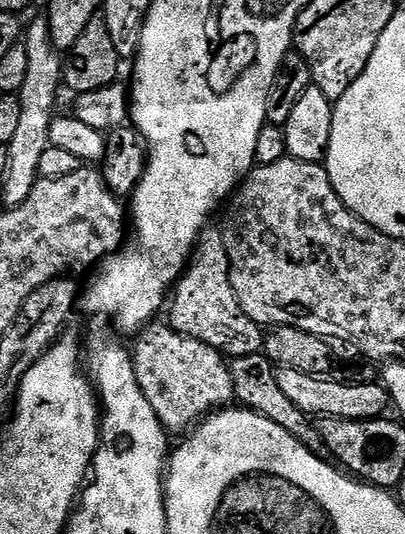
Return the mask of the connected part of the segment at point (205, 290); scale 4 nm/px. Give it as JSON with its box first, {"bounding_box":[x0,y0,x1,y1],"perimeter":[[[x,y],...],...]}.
{"bounding_box":[170,228,265,359],"perimeter":[[[208,228],[200,235],[196,249],[170,298],[172,329],[188,338],[210,344],[229,359],[259,354],[264,349],[265,331],[246,316],[230,284],[230,256],[226,252],[223,229]]]}

